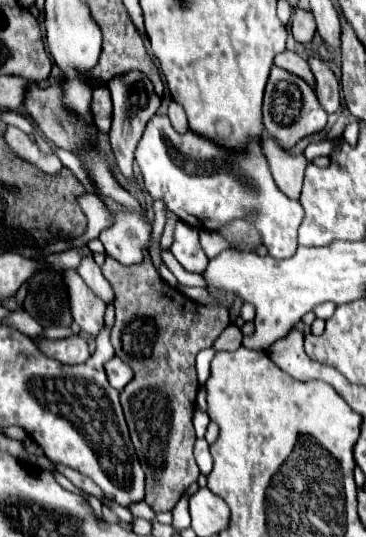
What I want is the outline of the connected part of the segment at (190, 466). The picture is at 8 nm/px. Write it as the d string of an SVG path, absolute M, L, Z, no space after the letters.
M144 252L144 260L134 266L124 266L118 260L112 260L106 256L106 262L102 264L104 278L112 284L114 290L114 306L116 306L116 324L112 328L112 346L116 350L116 356L124 360L128 366L132 366L134 378L130 384L120 392L120 404L130 428L132 444L136 448L136 454L140 458L140 464L146 472L146 502L154 508L154 512L172 510L176 502L182 498L182 492L196 482L200 476L198 464L194 462L192 448L196 442L194 426L192 426L192 414L196 406L196 394L198 394L198 380L196 380L196 368L194 360L196 354L204 348L210 348L214 340L222 334L222 330L230 324L228 308L224 304L212 304L202 306L186 298L176 288L168 286L156 266L150 260L150 254Z

